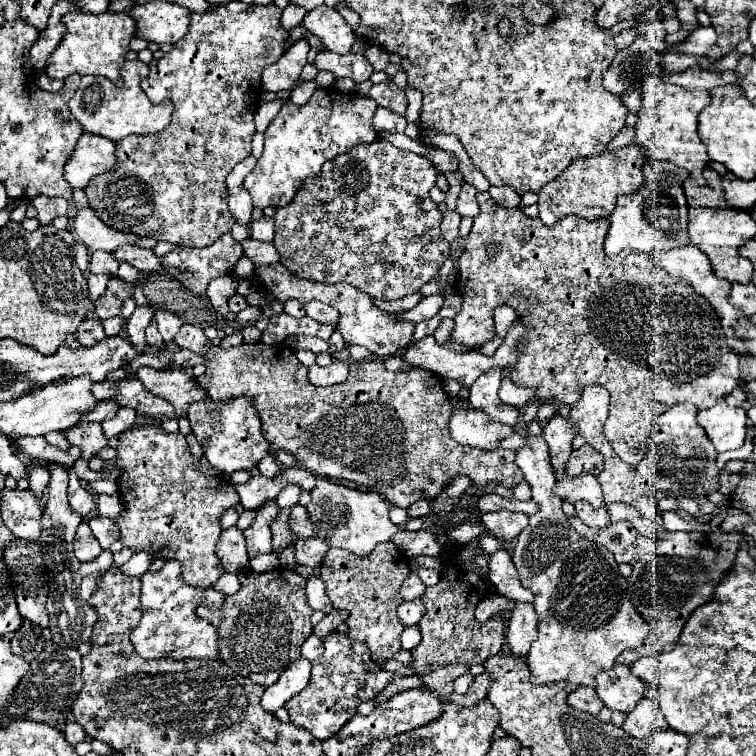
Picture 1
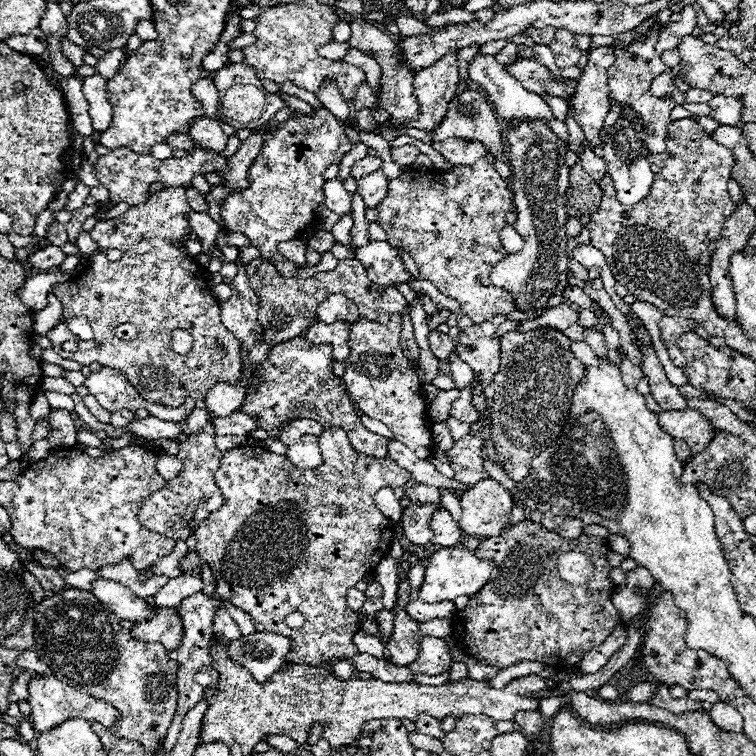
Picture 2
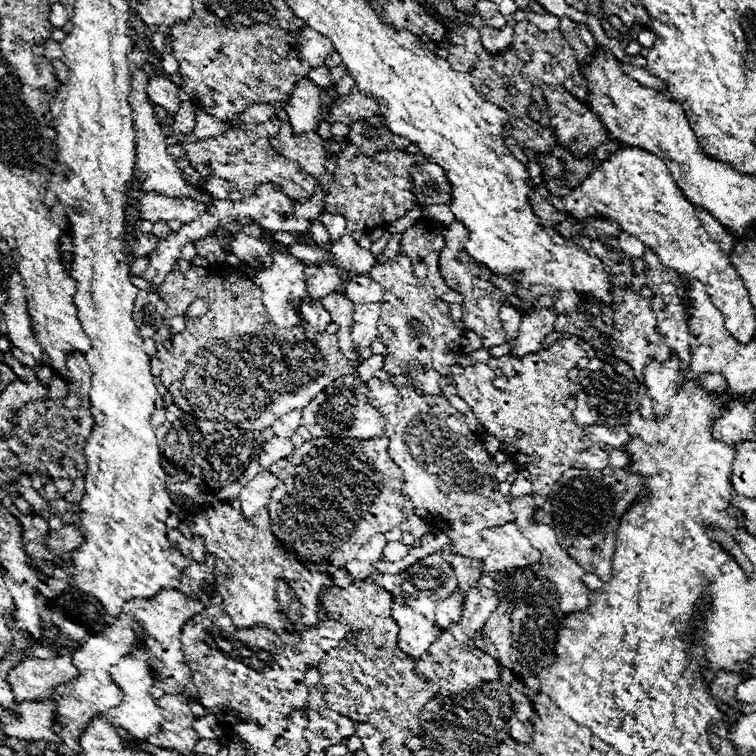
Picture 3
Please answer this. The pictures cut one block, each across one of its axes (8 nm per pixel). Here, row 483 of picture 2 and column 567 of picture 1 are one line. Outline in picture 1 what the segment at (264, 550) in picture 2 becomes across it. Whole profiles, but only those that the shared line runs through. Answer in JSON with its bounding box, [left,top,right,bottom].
[452,192,738,462]

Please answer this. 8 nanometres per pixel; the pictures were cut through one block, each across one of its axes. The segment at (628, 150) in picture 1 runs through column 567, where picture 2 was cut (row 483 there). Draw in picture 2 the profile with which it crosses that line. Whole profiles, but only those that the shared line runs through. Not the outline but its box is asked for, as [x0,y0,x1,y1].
[138,424,224,540]

